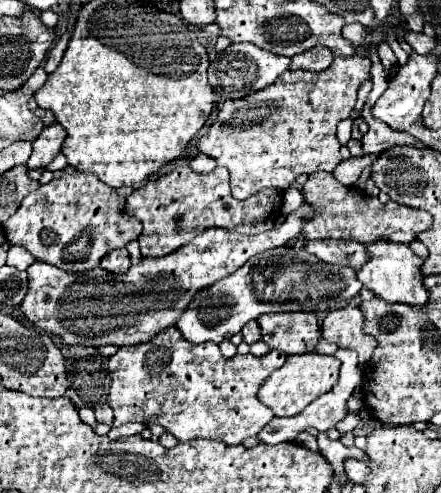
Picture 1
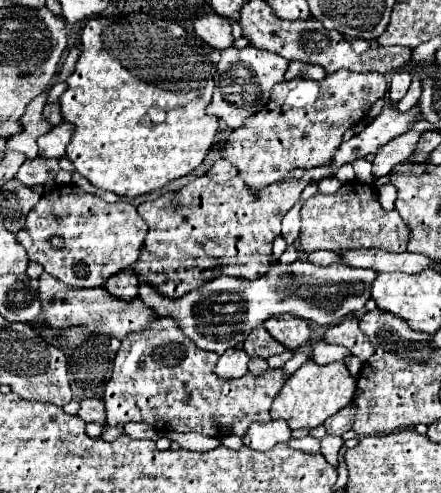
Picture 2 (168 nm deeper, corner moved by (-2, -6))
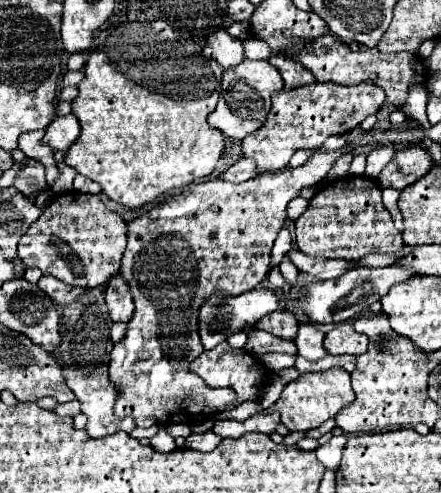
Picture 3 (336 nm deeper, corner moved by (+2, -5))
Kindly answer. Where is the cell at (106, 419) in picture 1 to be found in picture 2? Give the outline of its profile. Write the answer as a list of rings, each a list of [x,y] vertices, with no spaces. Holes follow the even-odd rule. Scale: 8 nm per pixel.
[[[96,398],[82,400],[76,416],[80,416],[84,422],[98,422],[98,424],[104,424],[106,422],[104,404],[102,404],[102,400],[96,400]]]

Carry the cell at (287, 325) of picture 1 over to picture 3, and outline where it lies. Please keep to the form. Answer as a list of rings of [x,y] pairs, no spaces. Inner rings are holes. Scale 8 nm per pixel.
[[[282,309],[282,311],[274,311],[266,317],[262,317],[262,321],[258,321],[258,327],[276,335],[276,337],[294,339],[298,333],[298,319],[294,317],[292,311]]]

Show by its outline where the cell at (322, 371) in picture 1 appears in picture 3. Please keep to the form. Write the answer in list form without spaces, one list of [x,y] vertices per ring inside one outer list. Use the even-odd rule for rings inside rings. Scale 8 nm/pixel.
[[[332,367],[326,371],[314,371],[314,373],[302,373],[298,379],[290,381],[280,399],[272,405],[272,411],[278,411],[282,415],[282,423],[290,431],[310,431],[318,425],[322,425],[326,419],[334,417],[342,407],[354,401],[354,391],[350,387],[350,373],[342,367]]]

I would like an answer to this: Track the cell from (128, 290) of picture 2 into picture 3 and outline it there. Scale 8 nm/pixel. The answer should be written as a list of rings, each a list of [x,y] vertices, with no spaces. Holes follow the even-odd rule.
[[[122,275],[112,277],[112,281],[108,283],[106,305],[108,305],[112,321],[124,321],[124,323],[130,321],[130,317],[134,313],[134,303],[132,303],[130,289],[128,289],[126,281],[122,279]]]

